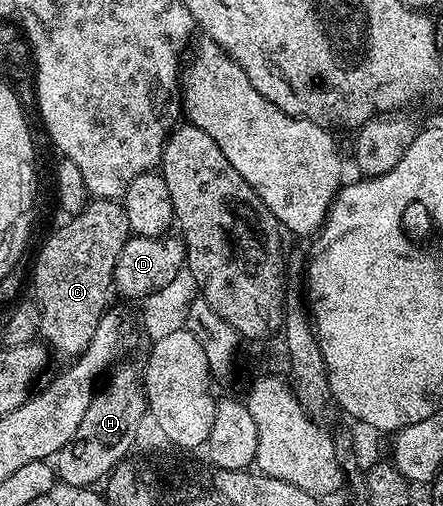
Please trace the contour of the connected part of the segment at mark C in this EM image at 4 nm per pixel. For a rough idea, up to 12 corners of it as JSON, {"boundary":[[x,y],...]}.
{"boundary":[[88,200],[35,257],[39,331],[67,359],[108,312],[132,236]]}

